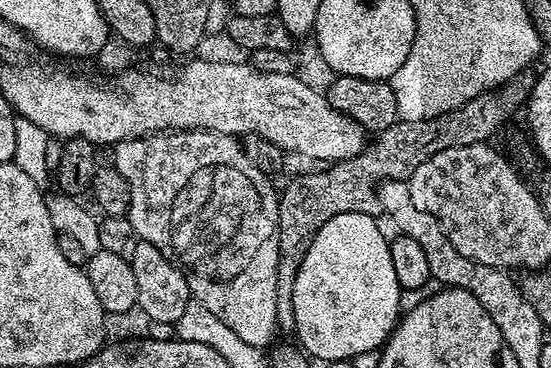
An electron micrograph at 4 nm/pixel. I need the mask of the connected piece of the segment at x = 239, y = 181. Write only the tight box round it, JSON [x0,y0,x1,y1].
[112,129,279,350]

